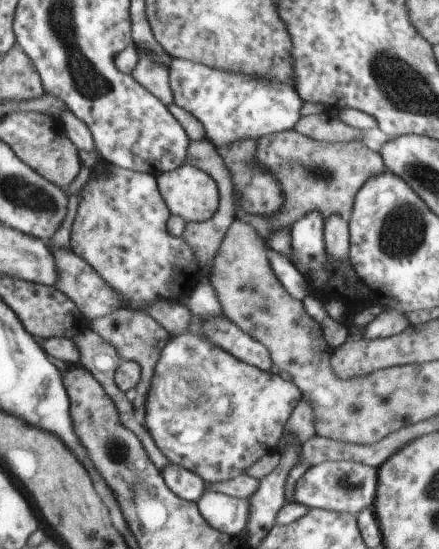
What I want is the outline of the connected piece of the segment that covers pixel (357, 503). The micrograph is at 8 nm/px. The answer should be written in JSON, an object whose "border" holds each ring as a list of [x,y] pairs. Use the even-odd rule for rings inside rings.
{"border":[[[355,461],[322,462],[310,466],[294,482],[291,499],[306,507],[324,508],[356,516],[363,507],[374,504],[375,489],[378,487],[378,469]]]}

